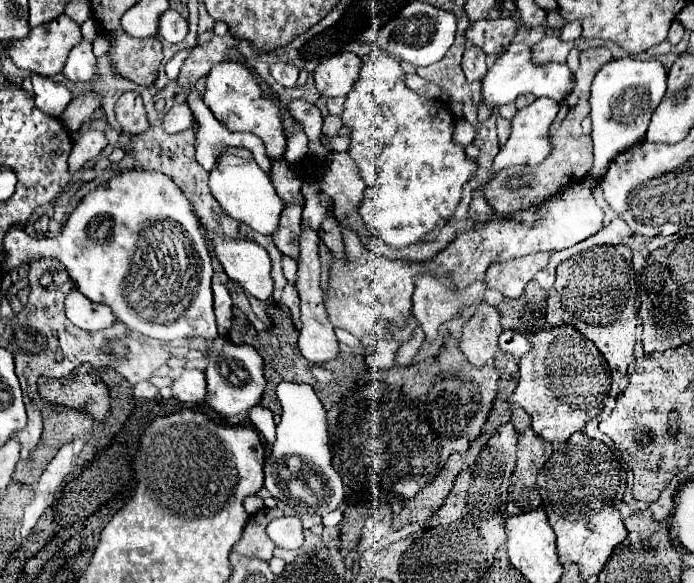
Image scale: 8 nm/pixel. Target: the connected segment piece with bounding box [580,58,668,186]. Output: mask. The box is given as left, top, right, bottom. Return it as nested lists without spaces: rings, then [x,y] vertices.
[[[620,58],[602,66],[592,82],[592,142],[594,142],[594,166],[590,174],[580,184],[596,186],[600,176],[608,170],[608,164],[620,154],[644,140],[650,116],[658,108],[664,92],[666,92],[668,72],[658,60],[634,60]]]

